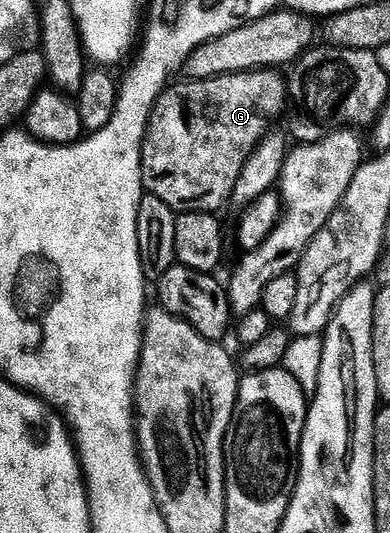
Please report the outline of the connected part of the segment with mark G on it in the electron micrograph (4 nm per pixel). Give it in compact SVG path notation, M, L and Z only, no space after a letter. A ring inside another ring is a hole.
M267 69L264 71L247 71L244 75L221 75L215 79L192 79L189 81L175 82L167 86L162 92L154 107L150 111L150 124L146 127L146 139L142 143L142 185L147 192L150 191L166 207L171 207L174 213L185 213L187 211L205 211L207 213L221 212L221 207L229 200L231 201L234 194L234 187L237 185L237 179L248 161L249 155L253 153L255 147L267 132L268 125L266 122L274 118L288 107L288 83L285 78L282 79L277 70Z

